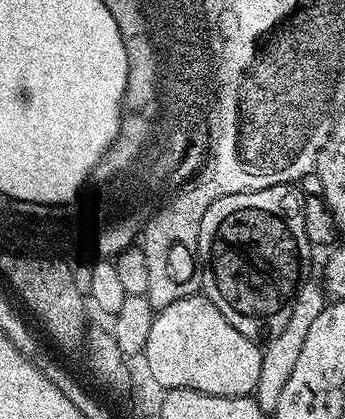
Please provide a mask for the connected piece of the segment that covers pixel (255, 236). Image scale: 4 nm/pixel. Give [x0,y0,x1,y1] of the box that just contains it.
[196,184,310,342]

